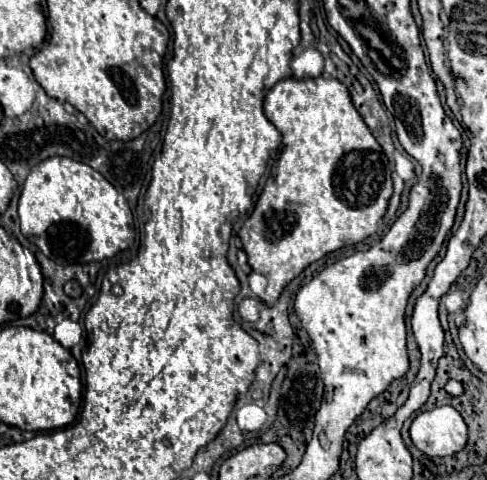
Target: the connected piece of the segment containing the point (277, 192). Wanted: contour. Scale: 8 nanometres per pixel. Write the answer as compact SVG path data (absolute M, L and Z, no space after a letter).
M282 79L264 99L264 115L280 131L282 143L276 163L270 169L270 177L254 205L254 213L244 221L238 237L242 239L242 249L252 271L268 279L264 303L272 307L284 287L300 275L304 267L322 259L330 251L356 245L376 233L378 223L386 213L388 199L392 197L392 179L382 147L372 137L370 129L354 109L348 89L338 79Z

